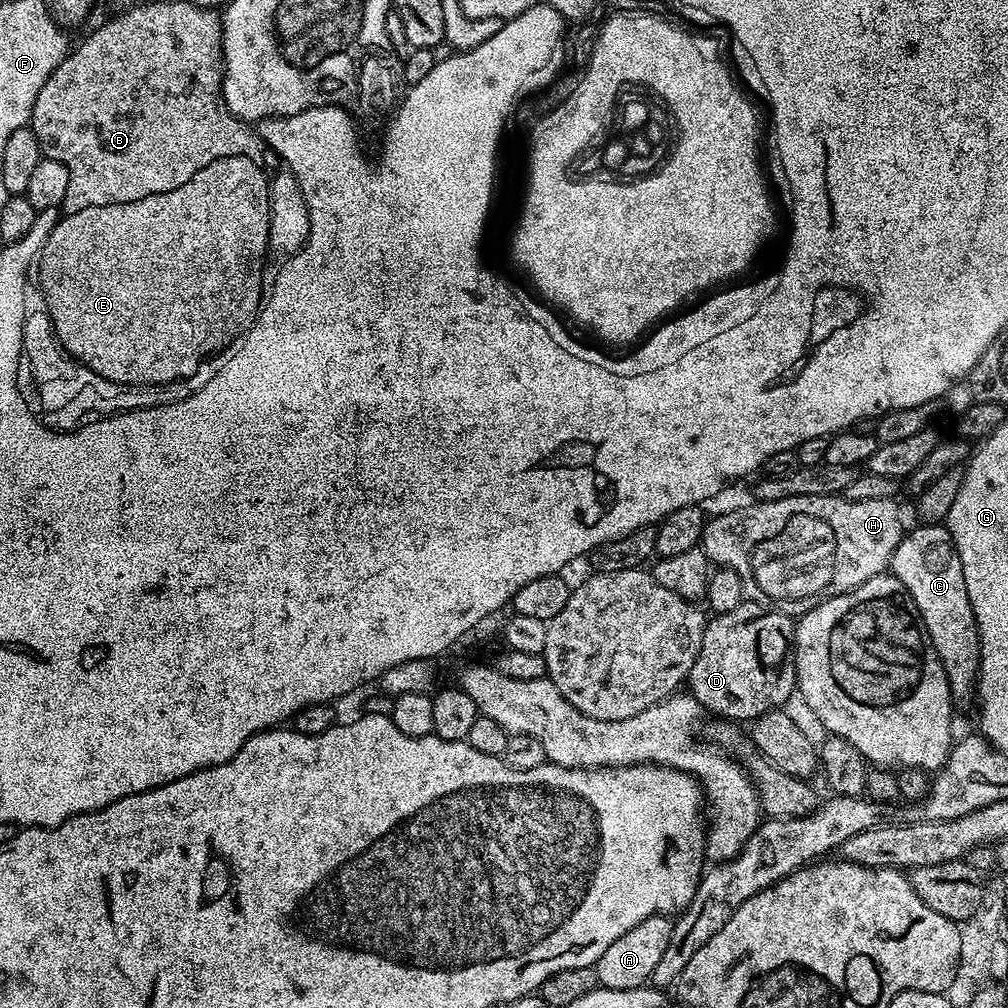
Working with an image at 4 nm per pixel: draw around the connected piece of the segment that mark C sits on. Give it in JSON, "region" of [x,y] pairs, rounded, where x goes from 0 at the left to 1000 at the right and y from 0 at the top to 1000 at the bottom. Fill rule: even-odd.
{"region":[[[914,519],[913,524],[902,527],[893,536],[893,541],[887,546],[883,561],[884,570],[889,571],[899,581],[903,593],[911,601],[917,624],[921,626],[923,637],[931,649],[944,686],[945,695],[965,693],[970,678],[970,664],[972,662],[972,630],[968,614],[962,601],[962,593],[958,585],[958,573],[954,569],[954,558],[944,531],[940,529],[937,520]]]}

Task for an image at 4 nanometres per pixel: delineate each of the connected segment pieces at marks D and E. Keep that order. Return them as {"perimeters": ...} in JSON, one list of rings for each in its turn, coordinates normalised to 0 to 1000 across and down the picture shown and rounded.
{"perimeters":[[[[739,597],[728,605],[707,610],[701,616],[694,648],[687,662],[685,689],[694,697],[699,707],[711,706],[711,711],[725,716],[746,716],[758,707],[777,703],[786,687],[788,690],[792,683],[789,638],[787,612],[779,611],[776,607],[764,607],[755,599]]],[[[221,155],[208,165],[196,169],[188,181],[161,192],[149,192],[140,198],[124,202],[110,202],[86,206],[61,213],[40,257],[40,291],[48,305],[48,314],[52,317],[60,344],[72,358],[82,364],[93,367],[109,379],[128,383],[146,383],[148,381],[170,382],[172,377],[186,377],[199,368],[200,362],[209,354],[210,349],[230,341],[249,322],[258,309],[258,295],[264,281],[262,258],[267,253],[267,176],[262,176],[255,160],[248,155]]]]}

